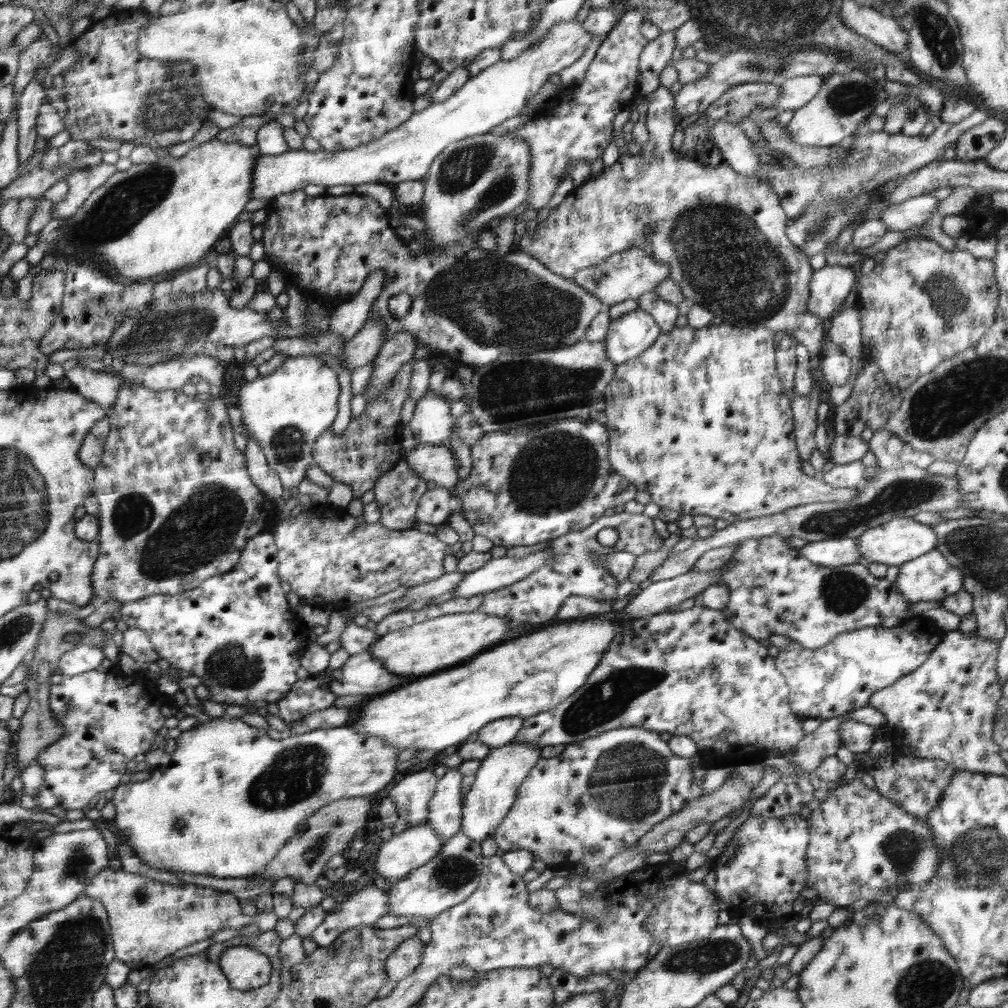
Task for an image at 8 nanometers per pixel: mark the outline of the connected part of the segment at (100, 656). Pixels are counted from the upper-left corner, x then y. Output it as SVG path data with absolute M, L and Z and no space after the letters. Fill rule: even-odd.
M80 644L65 652L59 660L63 676L76 676L96 670L104 660L104 649L98 645Z

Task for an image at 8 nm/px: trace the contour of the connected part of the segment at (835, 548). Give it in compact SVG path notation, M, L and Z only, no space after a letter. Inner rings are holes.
M839 538L813 542L802 548L795 548L796 556L806 558L808 562L818 566L848 566L863 563L858 551L857 539Z

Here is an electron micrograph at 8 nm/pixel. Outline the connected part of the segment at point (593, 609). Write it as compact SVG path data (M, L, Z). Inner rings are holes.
M569 596L559 608L555 620L588 619L611 610L612 601L598 600L591 596Z

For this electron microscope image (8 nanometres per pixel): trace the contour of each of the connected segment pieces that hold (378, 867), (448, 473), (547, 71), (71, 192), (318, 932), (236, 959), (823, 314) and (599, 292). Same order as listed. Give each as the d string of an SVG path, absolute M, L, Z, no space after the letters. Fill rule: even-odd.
M427 824L408 827L380 844L374 872L390 884L396 884L409 872L432 860L444 843Z
M448 444L417 445L406 458L420 479L431 481L437 486L448 489L456 488L461 477L458 476L458 461L454 459L454 452Z
M576 18L552 25L543 38L512 61L499 59L474 79L469 79L454 95L444 99L444 102L432 103L414 113L413 118L402 123L400 127L361 147L340 152L330 152L328 149L316 152L290 149L284 154L262 155L253 168L251 198L271 200L278 195L302 191L307 184L330 188L338 184L356 186L373 182L393 187L405 181L423 180L433 160L450 143L489 132L500 122L516 116L518 110L526 106L528 98L538 93L550 74L558 74L574 64L584 54L593 37L583 28Z
M102 161L98 166L70 173L66 178L68 193L64 200L57 202L52 209L54 219L64 219L76 214L75 210L98 188L110 175L116 173L116 167Z
M372 885L364 889L352 893L352 896L347 896L346 900L336 908L336 912L327 912L324 922L312 932L312 940L318 944L318 947L328 947L334 940L337 940L341 935L349 929L361 926L372 925L378 918L390 915L390 905L388 905L388 894L384 889L380 889Z
M234 946L220 954L220 969L232 988L253 991L268 984L271 974L270 959L256 949Z
M828 266L815 270L813 272L809 287L810 296L807 302L807 308L812 314L829 321L833 315L839 312L845 301L845 298L853 290L855 282L863 269L852 266Z
M631 246L624 252L616 252L594 267L583 268L573 276L572 280L585 288L592 296L598 297L608 308L628 298L637 299L647 292L655 292L655 288L669 277L667 262L658 262L657 258L648 256L641 248Z

